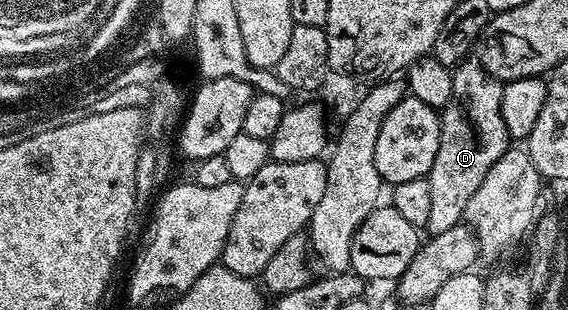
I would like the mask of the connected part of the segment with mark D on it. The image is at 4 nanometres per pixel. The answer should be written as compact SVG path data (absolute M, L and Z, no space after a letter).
M474 58L464 60L451 72L451 97L449 102L443 105L439 117L441 142L437 146L437 158L433 158L431 171L425 177L431 191L431 208L426 226L426 231L431 236L441 234L461 223L467 214L469 198L473 198L477 186L481 186L485 174L493 170L493 162L497 162L497 158L501 158L501 154L505 154L508 150L509 137L505 130L505 118L501 118L502 93L501 81L493 78Z

